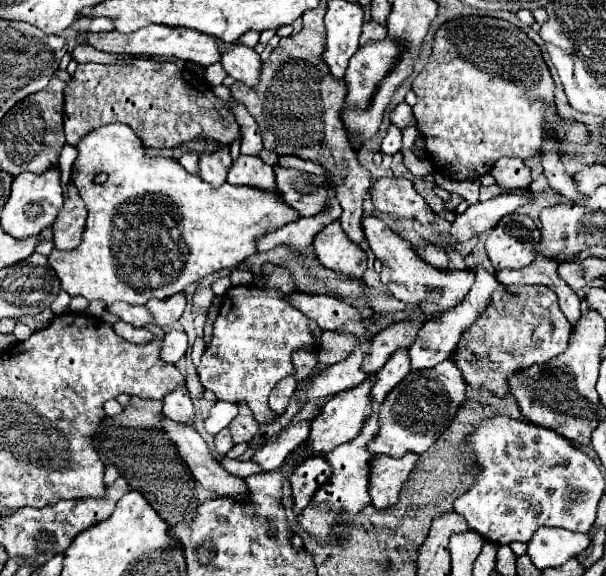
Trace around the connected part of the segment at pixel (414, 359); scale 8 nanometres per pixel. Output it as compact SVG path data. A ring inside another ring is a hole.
M477 269L475 273L477 273L477 277L475 277L473 289L469 291L467 299L465 299L459 307L453 307L451 311L445 311L439 321L427 321L427 323L423 325L423 331L419 331L419 339L415 339L413 347L409 349L411 371L431 369L431 367L435 367L437 363L449 359L451 353L453 353L453 349L455 349L455 343L457 343L459 337L461 337L461 333L479 317L479 313L483 311L483 307L487 307L491 293L495 291L495 287L499 287L499 281L495 279L495 275L487 273L485 269Z

